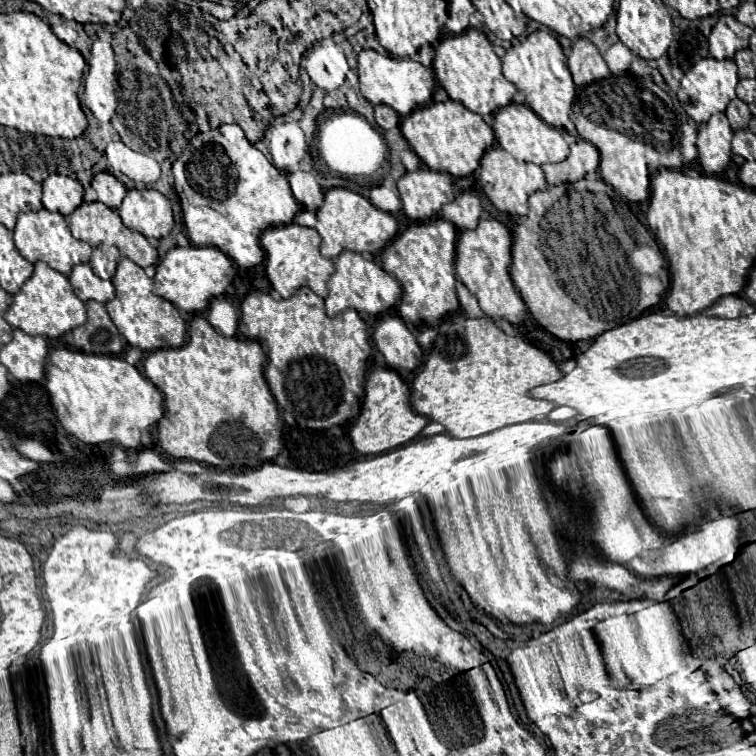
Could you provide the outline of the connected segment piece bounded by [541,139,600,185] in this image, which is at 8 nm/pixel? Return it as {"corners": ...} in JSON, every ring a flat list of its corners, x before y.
{"corners":[[578,139,576,143,570,145,570,155,568,159,556,164,545,164,541,168,544,171,545,178,550,185,560,185,560,183,574,183,586,177,588,173,598,171,598,149,584,141]]}

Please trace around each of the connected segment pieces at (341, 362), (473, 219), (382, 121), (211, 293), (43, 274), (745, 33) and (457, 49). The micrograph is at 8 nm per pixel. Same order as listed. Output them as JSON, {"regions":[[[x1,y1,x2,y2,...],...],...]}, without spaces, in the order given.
{"regions":[[[300,287,290,299,272,299,268,293,252,291,242,301,240,331,248,339,256,339,268,349,268,367,264,377,270,385,272,395,280,409,292,413,300,427,308,429,330,429,334,425,344,425,360,413,360,399,364,397,364,373,366,359,370,357,372,345,368,341,368,331,364,321,354,309,340,313,338,317,328,317,324,313,324,301,308,287]],[[466,191,466,193,460,193,452,203,444,205,444,209,440,211,440,217,448,219,450,223,456,225,456,229,464,231,464,229,476,229,480,213,482,213,480,199]],[[376,105,374,111,376,111,376,123,378,123,382,129,398,127,400,115,398,115,392,107,388,107,388,105]],[[172,247,158,263,154,275,154,293,188,313,206,311,212,297,220,297,230,285,236,269,228,255,216,247]],[[38,261,34,265,32,277,22,285,22,289,14,295,12,305,6,309,4,319,16,327,26,331,28,335,42,335,48,339,56,339,78,325,86,323,86,305,74,295,72,285,66,275,54,271,46,263]],[[722,15,708,37,710,55,714,59,732,59,736,51,748,47,752,29,732,15]],[[468,29,460,35,442,39,436,45,432,69,434,69,440,85,450,95,450,99,464,103,470,111,474,111,478,115,488,115,500,107,510,105,512,97,516,93,516,87,502,75,500,57,494,53,486,35,476,29]]]}

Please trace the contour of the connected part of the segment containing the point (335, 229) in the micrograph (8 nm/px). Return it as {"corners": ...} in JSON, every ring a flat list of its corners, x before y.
{"corners":[[334,187,326,191,324,203,316,211,316,217,318,217,316,231,322,237,320,253,326,259,336,259,344,249,356,253,364,253,364,251,374,253,384,249,384,245,388,245,398,235,398,223,390,213,374,207,366,197,342,187]]}

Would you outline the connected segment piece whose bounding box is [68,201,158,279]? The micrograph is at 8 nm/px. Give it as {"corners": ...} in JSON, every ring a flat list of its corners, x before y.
{"corners":[[94,201,94,203,82,203,74,213,70,213,68,217,70,221,70,231,76,239,80,241,86,241,90,247,92,247,92,257,90,257,90,265,92,265,92,271,100,277,100,279,112,279,114,275,114,269,118,265,120,259,128,257,132,259,136,265,140,267,148,267,148,265,156,265,158,261,158,251,148,243,148,239,138,233,138,231,130,231,120,215,106,207,104,203,100,201]]}

